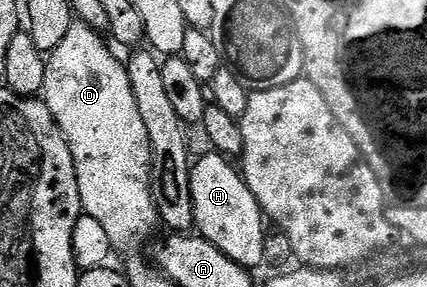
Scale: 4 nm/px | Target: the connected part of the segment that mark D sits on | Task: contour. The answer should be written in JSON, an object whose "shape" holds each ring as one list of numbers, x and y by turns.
{"shape":[[79,22,73,23,70,34,66,34,66,38,62,38,62,43,47,57,46,82,44,83,42,99,46,107,50,110,50,114,54,114,54,118,58,122,58,126,62,130,66,142,70,146,70,154,74,154,74,170,78,174,78,194,82,198,83,215,94,218,106,229,106,235,110,238,112,247,117,253,136,252,140,248,140,240,146,239,155,228,158,228,156,207,152,201,152,155,150,154,150,138,148,137,146,125,142,123,142,114,138,114,138,102,134,102,134,90,130,90,128,69,122,63,122,60,119,60,104,45,104,39,105,37,101,33,96,32,90,26]]}

